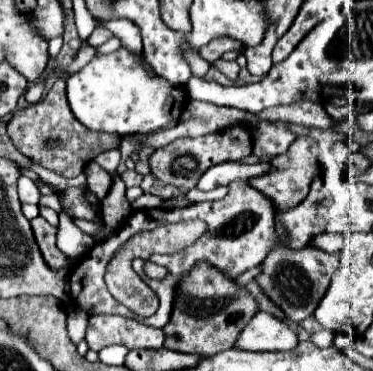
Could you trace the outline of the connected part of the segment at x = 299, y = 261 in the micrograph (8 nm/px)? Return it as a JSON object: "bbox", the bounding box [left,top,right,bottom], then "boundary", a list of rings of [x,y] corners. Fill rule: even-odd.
{"bbox":[257,246,341,322],"boundary":[[[279,246],[265,258],[263,272],[257,276],[257,282],[269,294],[269,298],[285,310],[285,314],[293,322],[301,322],[315,312],[319,300],[329,288],[331,276],[339,268],[339,260],[341,260],[339,254],[327,254],[313,246],[305,246],[301,250]]]}

